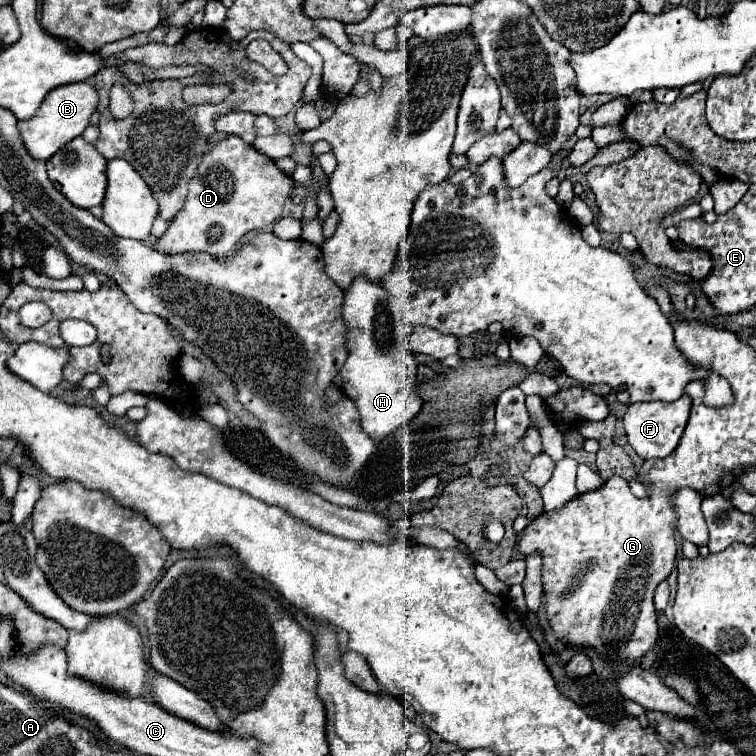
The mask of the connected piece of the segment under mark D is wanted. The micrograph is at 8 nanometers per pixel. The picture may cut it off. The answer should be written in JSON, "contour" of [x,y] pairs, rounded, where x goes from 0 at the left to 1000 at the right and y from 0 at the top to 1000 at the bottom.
{"contour":[[[312,179],[288,187],[270,208],[259,234],[249,242],[243,274],[233,282],[220,311],[209,319],[214,335],[270,332],[299,343],[317,329],[317,316],[336,303],[347,303],[373,287],[373,274],[386,258],[389,239],[365,216],[341,202]]]}

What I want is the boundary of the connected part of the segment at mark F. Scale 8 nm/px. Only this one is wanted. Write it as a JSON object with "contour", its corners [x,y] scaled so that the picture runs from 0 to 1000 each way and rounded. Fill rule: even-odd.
{"contour":[[[902,522],[897,530],[889,530],[889,533],[860,530],[860,533],[839,533],[831,538],[831,544],[825,549],[825,565],[828,565],[831,586],[844,599],[844,604],[849,604],[849,607],[884,604],[897,591],[905,565],[910,560],[913,533],[915,533],[913,525]]]}

